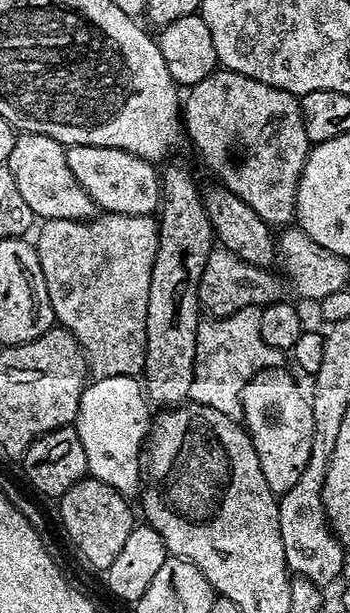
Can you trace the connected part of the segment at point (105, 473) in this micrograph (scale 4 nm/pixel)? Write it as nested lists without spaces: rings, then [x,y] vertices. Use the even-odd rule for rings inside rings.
[[[137,377],[96,378],[85,387],[74,421],[78,438],[82,438],[82,450],[86,450],[86,462],[91,479],[106,482],[106,486],[118,490],[125,498],[132,498],[132,495],[135,497],[142,488],[142,449],[145,447],[154,419],[153,413],[148,413],[148,408],[150,409],[150,401]]]

